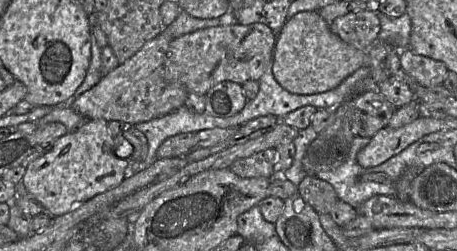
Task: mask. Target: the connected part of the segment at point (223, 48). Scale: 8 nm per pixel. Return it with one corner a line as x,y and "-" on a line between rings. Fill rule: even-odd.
263,23
243,25
216,26
199,29
195,32
174,38
170,44
165,60
165,77
171,82
181,83
188,93
205,95
213,86
223,81
243,84
248,80
259,81
273,57
276,32

